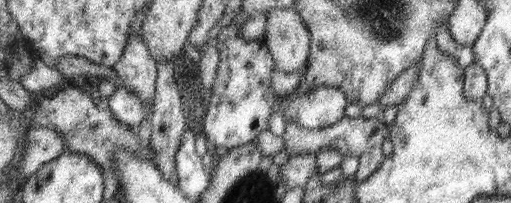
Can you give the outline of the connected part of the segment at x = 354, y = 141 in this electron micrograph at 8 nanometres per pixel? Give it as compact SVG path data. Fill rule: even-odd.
M345 116L341 121L329 128L307 129L297 122L286 123L285 133L282 135L285 154L291 158L297 155L317 155L323 149L337 149L343 156L361 157L373 150L373 147L382 146L385 139L391 136L391 127L385 125L380 116L364 119L351 119Z

